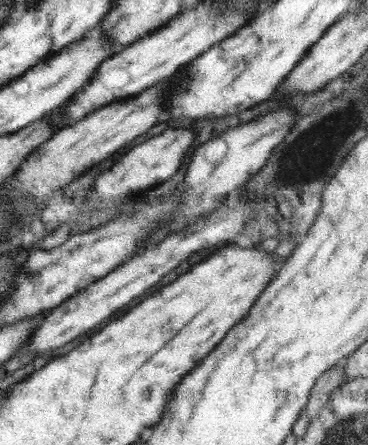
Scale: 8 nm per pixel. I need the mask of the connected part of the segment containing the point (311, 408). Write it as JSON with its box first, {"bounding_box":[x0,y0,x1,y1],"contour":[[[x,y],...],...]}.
{"bounding_box":[305,362,345,420],"contour":[[[341,362],[328,368],[328,371],[320,375],[316,383],[312,386],[309,393],[309,400],[305,405],[310,420],[318,415],[322,406],[328,401],[331,391],[343,383],[345,373],[342,372],[342,368],[344,368],[342,364],[344,363]]]}

